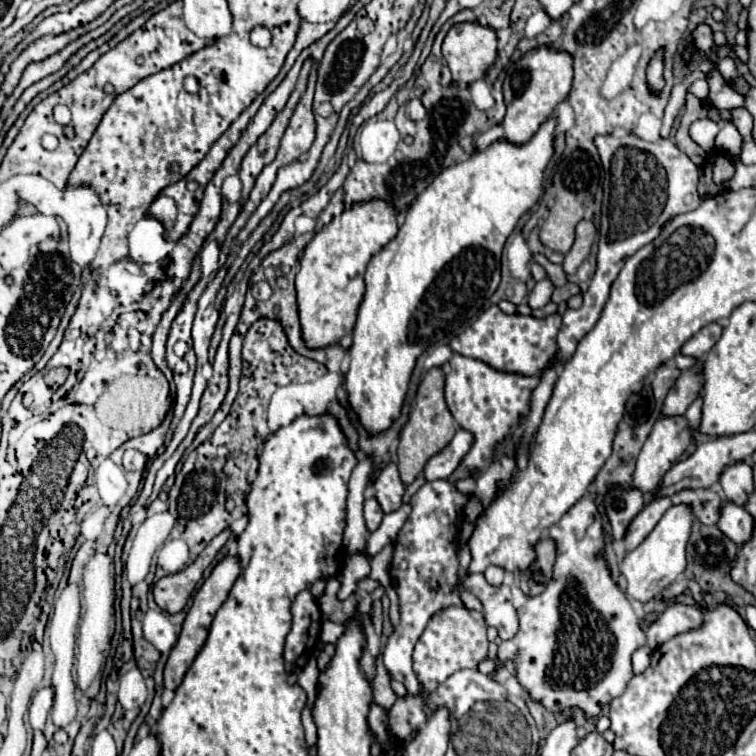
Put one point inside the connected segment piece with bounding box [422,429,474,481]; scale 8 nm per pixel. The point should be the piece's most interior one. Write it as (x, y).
(440, 466)

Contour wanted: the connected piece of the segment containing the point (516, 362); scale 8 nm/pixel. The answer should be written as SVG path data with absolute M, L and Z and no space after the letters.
M492 305L464 333L456 335L450 341L450 347L460 355L480 359L500 371L536 375L556 353L556 333L560 329L560 321L562 317L558 313L536 319L532 315L506 315L498 309L498 305Z

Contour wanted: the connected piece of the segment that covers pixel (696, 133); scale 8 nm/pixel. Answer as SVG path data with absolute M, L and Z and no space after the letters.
M698 119L690 125L690 137L704 149L704 151L712 151L714 149L714 137L718 133L718 125L710 119Z

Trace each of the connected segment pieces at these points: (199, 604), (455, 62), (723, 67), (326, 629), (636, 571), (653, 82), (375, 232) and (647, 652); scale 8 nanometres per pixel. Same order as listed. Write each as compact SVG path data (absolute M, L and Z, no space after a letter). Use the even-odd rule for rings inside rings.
M224 557L222 561L216 563L216 567L212 569L210 577L202 583L202 587L196 591L194 595L194 601L192 601L192 607L184 619L184 625L182 625L182 631L180 631L180 637L178 637L178 643L174 645L168 661L166 661L166 667L164 667L164 687L174 691L180 683L182 683L182 677L184 673L188 671L188 667L192 665L192 661L196 659L198 651L202 649L202 645L206 643L206 637L208 637L208 629L212 625L212 619L216 615L216 611L222 607L222 603L226 601L236 577L240 575L240 561L238 557Z
M458 23L448 31L442 55L456 83L478 81L496 61L496 33L478 23Z
M724 57L720 63L718 63L718 69L720 69L720 73L724 75L724 79L728 79L728 81L732 81L732 79L736 79L738 77L738 69L736 69L736 59L734 57Z
M326 621L326 623L322 625L320 639L322 639L324 643L336 643L342 631L344 631L344 625L340 625L340 623L332 623L332 621Z
M674 505L670 507L658 525L650 531L650 535L622 559L620 571L624 573L628 587L626 595L634 597L642 603L654 599L668 587L676 575L680 575L686 569L686 543L690 539L690 527L692 527L692 507L690 505Z
M658 51L650 65L648 65L648 85L652 91L660 91L664 87L664 79L662 79L662 51Z
M368 201L334 217L306 245L296 273L296 305L302 339L308 349L334 345L352 331L360 297L364 297L366 265L396 233L398 225L392 205L386 201Z
M648 645L634 651L634 655L632 655L632 671L634 671L634 675L642 673L650 665L650 655L652 655L652 649Z

